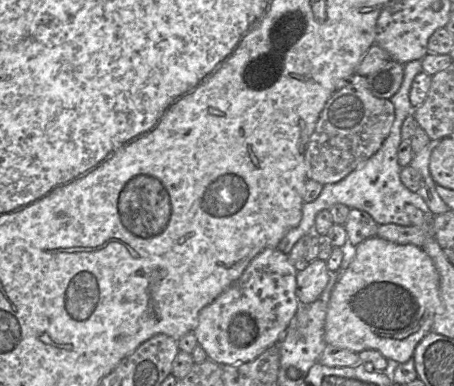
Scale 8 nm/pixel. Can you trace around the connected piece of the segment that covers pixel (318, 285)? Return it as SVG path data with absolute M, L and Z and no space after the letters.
M321 259L305 263L296 274L296 296L301 305L316 301L330 279L327 263Z

